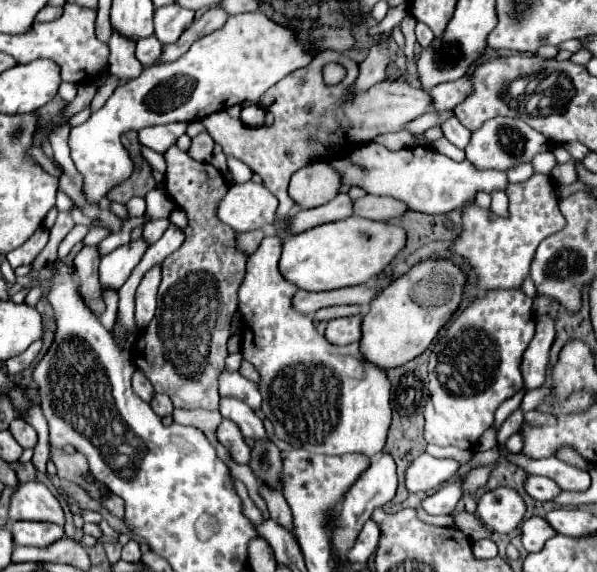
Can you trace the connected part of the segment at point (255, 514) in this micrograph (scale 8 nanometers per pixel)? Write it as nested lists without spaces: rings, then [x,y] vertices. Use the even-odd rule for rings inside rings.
[[[235,481],[235,489],[237,489],[237,495],[239,495],[241,501],[243,501],[243,513],[245,513],[255,525],[259,525],[259,523],[263,521],[261,509],[253,503],[253,499],[249,497],[249,493],[247,493],[247,489],[245,489],[245,485],[243,485],[241,481]]]

